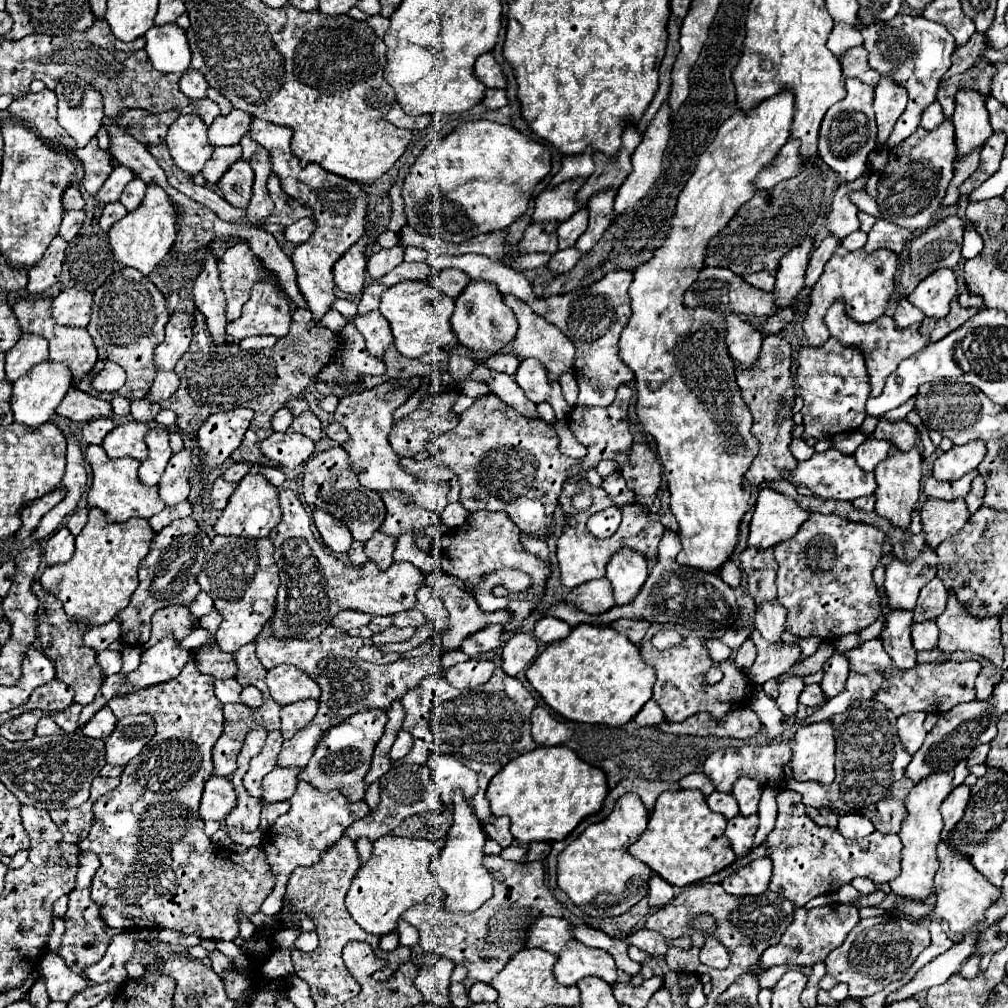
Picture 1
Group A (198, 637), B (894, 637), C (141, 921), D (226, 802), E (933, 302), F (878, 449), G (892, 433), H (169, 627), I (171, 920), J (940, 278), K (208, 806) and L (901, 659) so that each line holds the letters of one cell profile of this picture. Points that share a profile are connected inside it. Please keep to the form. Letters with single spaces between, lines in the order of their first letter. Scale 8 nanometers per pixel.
A
B L
C I
D K
E J
F
G
H

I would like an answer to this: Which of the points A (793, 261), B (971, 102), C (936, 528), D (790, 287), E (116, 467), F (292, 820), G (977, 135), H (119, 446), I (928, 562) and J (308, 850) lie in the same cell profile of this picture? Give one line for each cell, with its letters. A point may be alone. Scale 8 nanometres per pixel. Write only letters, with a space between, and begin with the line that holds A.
A D
B G
C
E
F J
H
I

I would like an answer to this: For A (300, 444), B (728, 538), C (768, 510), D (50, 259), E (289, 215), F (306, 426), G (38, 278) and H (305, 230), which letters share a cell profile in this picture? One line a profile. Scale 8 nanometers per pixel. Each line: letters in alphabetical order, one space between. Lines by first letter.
A
B
C
D G
E
F
H

